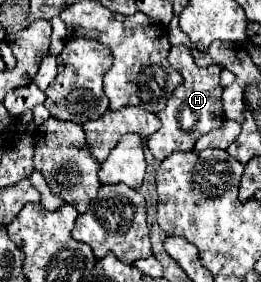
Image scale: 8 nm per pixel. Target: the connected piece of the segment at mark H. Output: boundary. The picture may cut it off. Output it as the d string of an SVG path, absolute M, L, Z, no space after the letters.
M171 46L169 64L179 74L183 74L183 84L177 86L175 94L171 94L171 98L167 100L167 108L163 112L159 112L161 128L147 138L147 148L151 150L151 154L157 160L165 160L175 150L183 150L183 152L193 150L195 142L203 134L211 132L213 128L219 128L223 124L223 120L225 120L223 106L221 106L223 88L219 84L219 74L221 74L223 66L211 64L207 68L199 68L193 62L193 56L191 56L187 46Z

